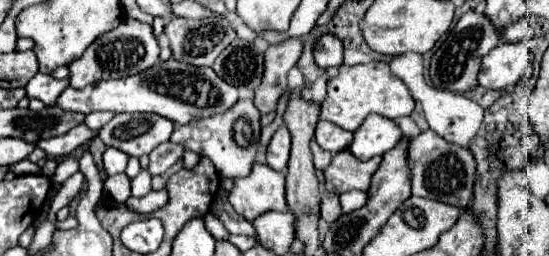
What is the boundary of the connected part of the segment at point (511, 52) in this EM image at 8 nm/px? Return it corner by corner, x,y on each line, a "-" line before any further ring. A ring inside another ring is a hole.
503,42
501,46
497,46
495,50
491,50
481,64
481,72
479,72
479,84
483,88
491,88
491,90
503,90
507,84
515,84
519,82
523,76
527,76
533,68
533,52
529,50
529,46
525,42

